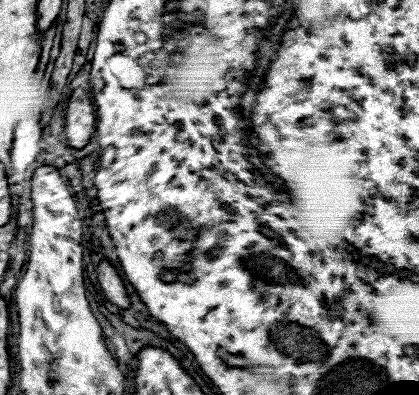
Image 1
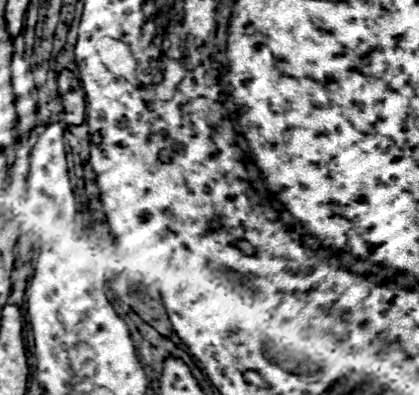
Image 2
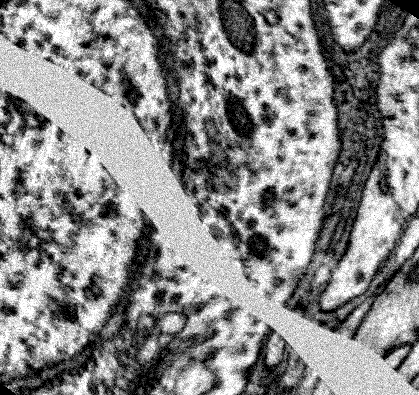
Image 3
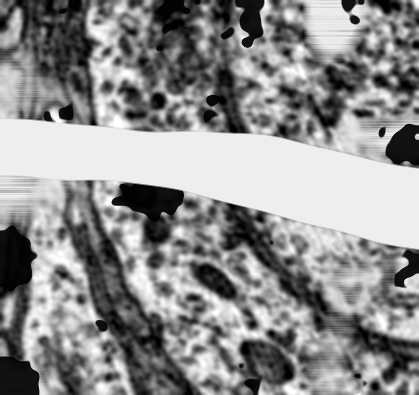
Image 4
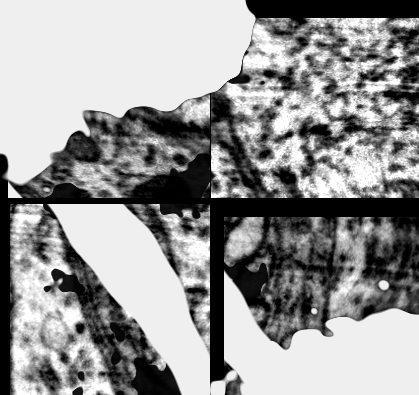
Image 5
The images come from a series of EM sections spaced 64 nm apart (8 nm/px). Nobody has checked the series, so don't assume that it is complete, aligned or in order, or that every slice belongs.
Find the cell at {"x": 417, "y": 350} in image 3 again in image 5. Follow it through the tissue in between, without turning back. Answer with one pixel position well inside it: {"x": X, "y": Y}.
{"x": 244, "y": 240}

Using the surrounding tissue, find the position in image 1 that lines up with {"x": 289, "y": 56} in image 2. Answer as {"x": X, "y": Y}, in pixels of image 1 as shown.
{"x": 313, "y": 80}

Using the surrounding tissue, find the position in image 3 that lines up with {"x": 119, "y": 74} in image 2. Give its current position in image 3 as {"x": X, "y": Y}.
{"x": 205, "y": 357}

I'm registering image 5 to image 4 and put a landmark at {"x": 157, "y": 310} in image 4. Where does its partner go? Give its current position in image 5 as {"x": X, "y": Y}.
{"x": 196, "y": 284}

